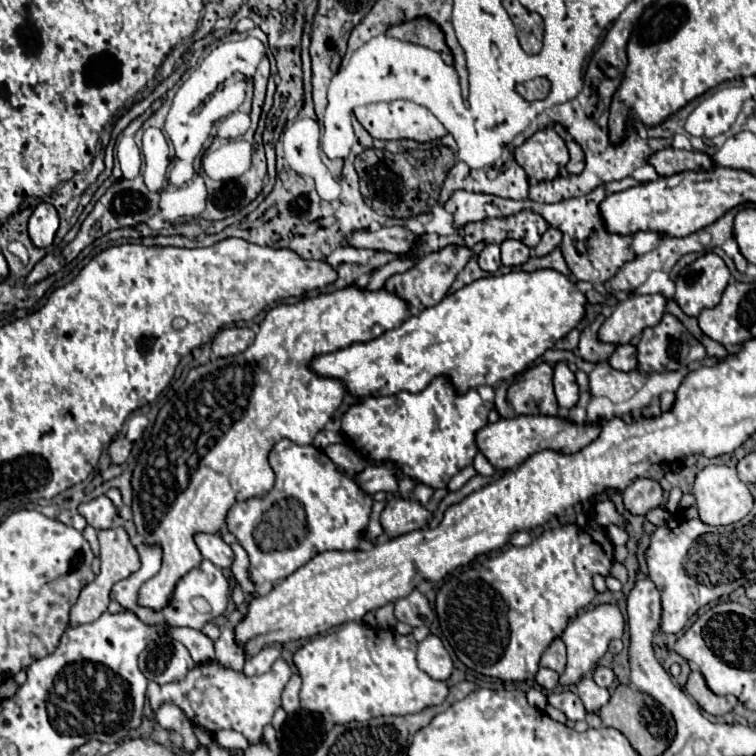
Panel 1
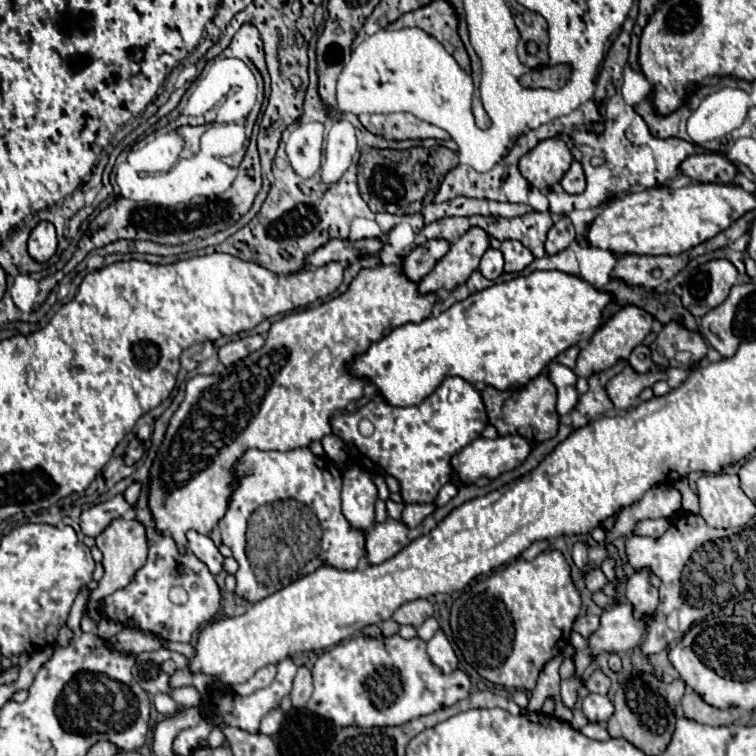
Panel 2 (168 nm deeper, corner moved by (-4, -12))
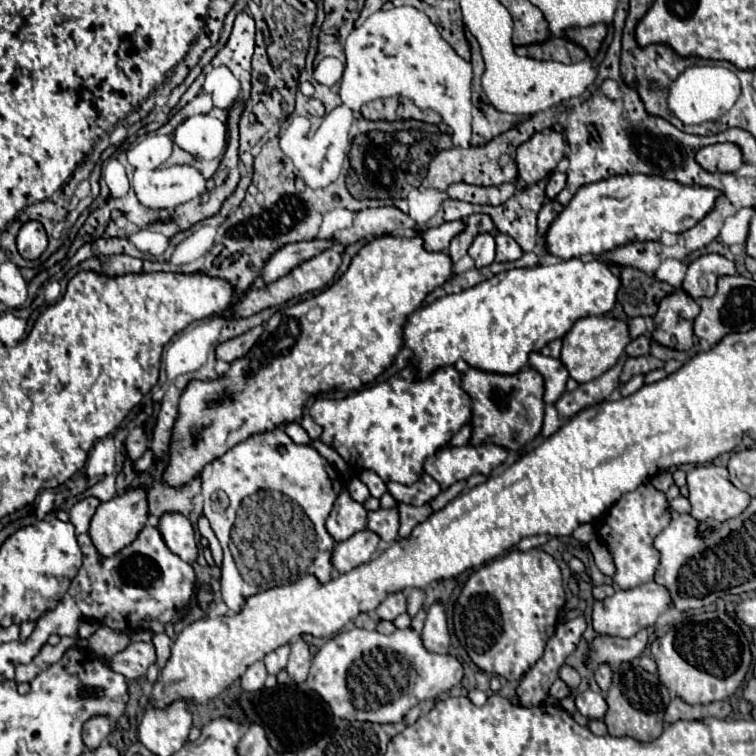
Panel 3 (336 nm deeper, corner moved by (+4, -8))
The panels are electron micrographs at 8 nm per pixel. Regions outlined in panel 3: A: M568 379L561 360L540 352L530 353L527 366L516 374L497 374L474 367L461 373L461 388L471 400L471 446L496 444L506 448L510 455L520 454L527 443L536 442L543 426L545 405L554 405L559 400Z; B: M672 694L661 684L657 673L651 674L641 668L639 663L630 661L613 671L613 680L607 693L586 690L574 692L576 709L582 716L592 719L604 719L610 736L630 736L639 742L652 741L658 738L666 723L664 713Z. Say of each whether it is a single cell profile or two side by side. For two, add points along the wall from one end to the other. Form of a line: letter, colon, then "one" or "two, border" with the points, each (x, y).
A: two, border (527, 365), (529, 364), (541, 375), (543, 380), (542, 398), (545, 404)
B: two, border (604, 694), (607, 704), (607, 709), (603, 715), (604, 718)

